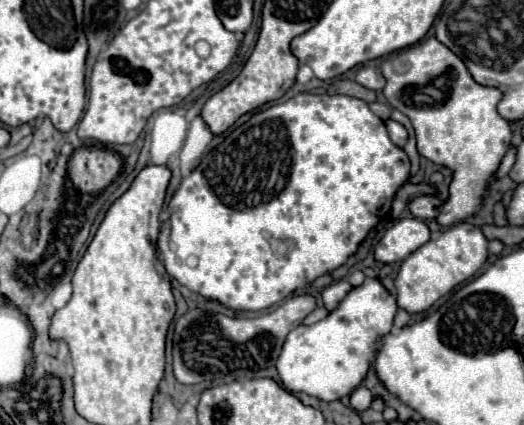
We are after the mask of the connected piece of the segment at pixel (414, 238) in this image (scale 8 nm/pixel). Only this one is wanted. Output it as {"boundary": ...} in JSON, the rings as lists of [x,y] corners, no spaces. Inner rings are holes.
{"boundary":[[[403,218],[385,232],[375,248],[375,258],[385,264],[401,262],[417,248],[421,248],[421,244],[425,244],[429,238],[429,226],[423,220]]]}

